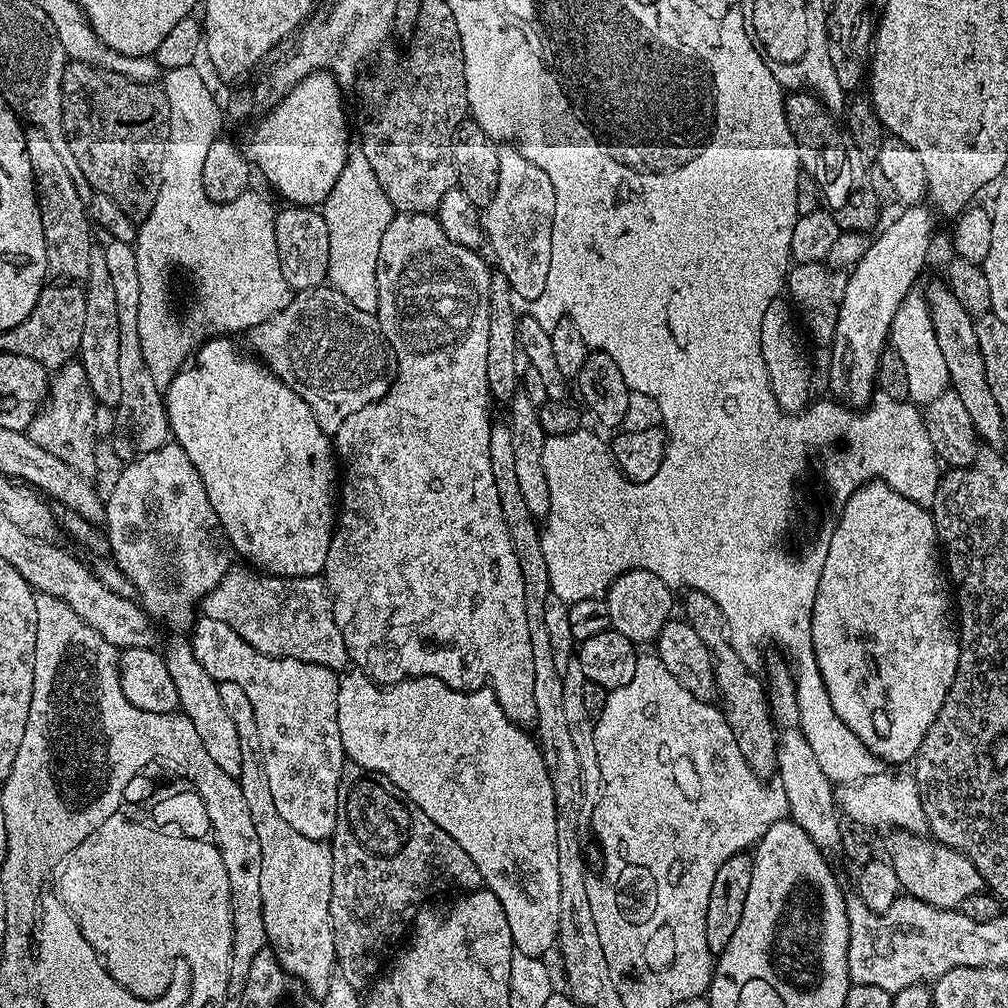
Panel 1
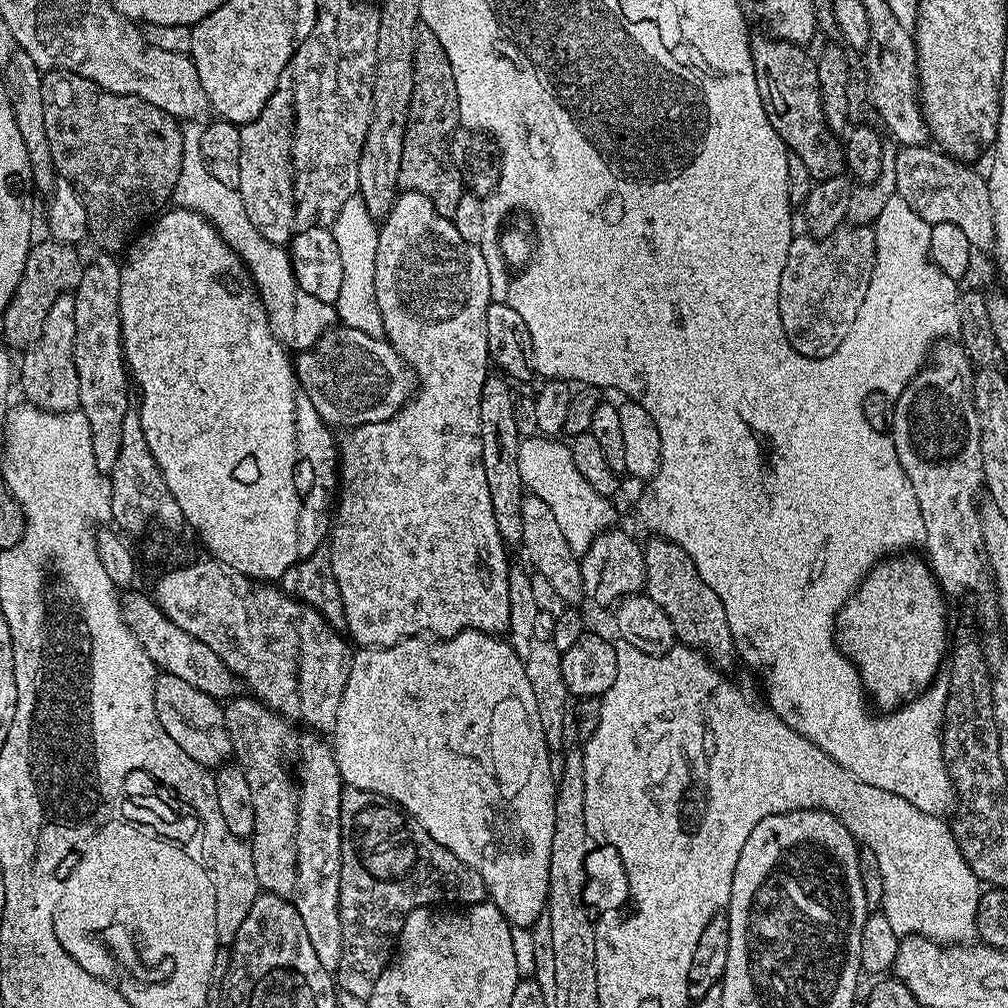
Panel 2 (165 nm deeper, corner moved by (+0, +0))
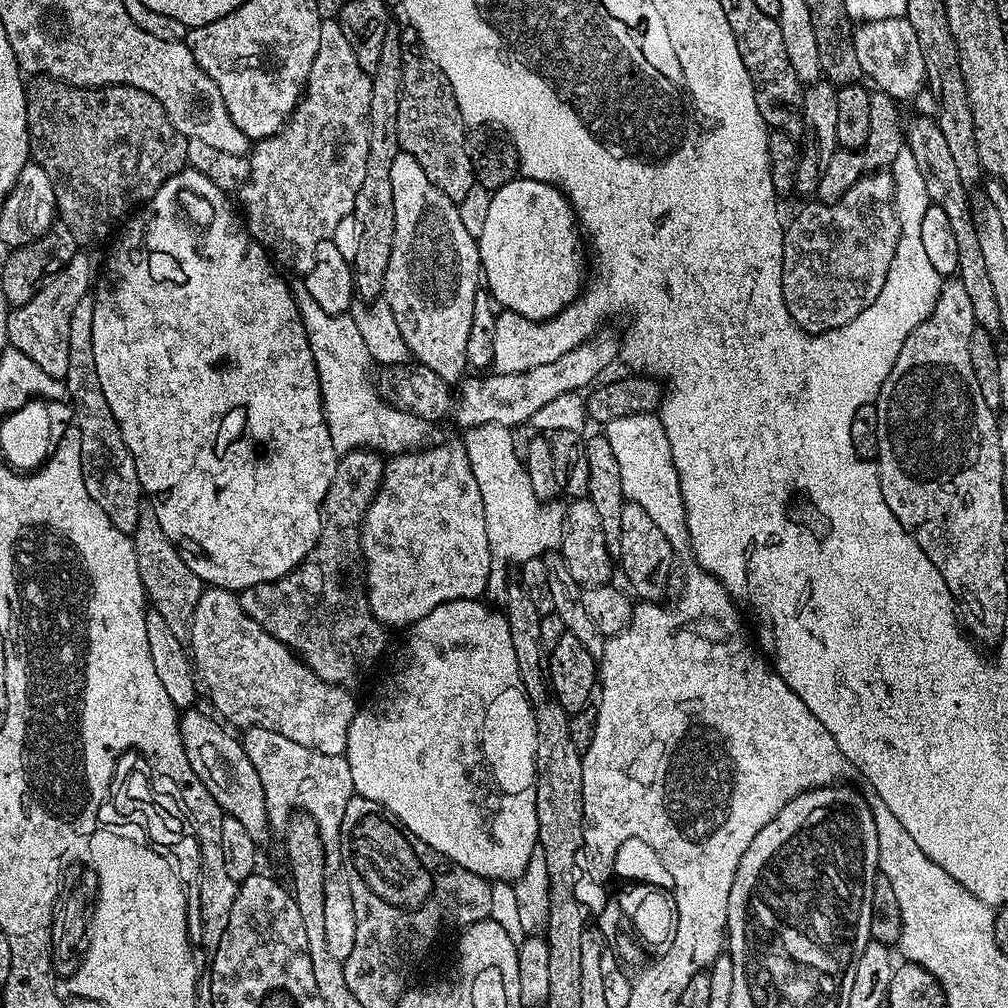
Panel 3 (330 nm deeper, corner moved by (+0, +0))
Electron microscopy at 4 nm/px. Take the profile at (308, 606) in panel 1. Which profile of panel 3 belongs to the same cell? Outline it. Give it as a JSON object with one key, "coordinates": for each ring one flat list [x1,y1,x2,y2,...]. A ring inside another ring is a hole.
{"coordinates":[[205,587,192,619,190,656,203,687,204,684,208,687,208,696,217,708,215,711,229,725,237,724,240,730,257,726,269,728,278,734,286,734,290,742,310,746,310,750,331,756,344,755,350,722,358,707,357,701,352,701,347,687,324,681,291,648,254,622,254,618,242,610,239,595,233,589]]}

